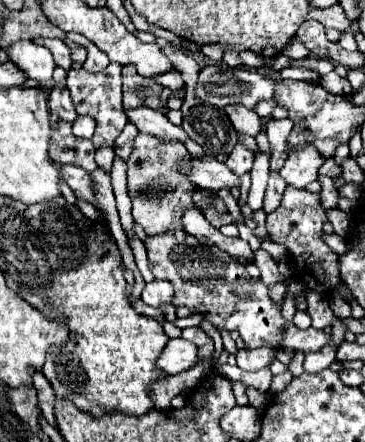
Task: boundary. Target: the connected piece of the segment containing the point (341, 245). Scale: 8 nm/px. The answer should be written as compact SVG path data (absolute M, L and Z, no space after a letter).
M326 234L326 236L324 236L324 240L326 240L326 244L330 244L330 248L332 248L338 256L346 254L348 244L346 244L346 240L344 240L344 238L340 238L340 236L336 236L336 234Z

